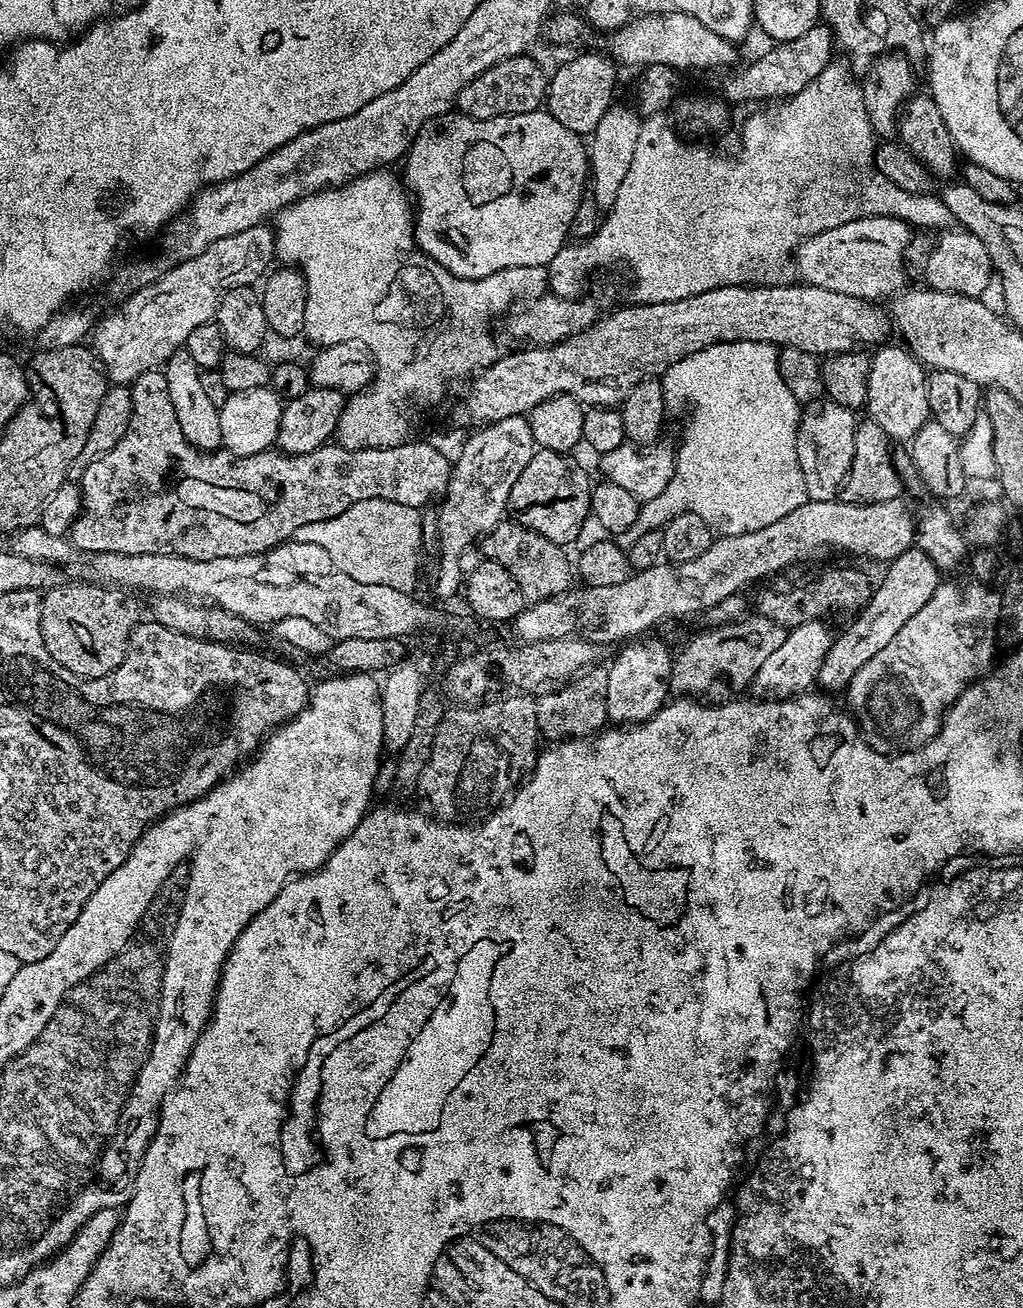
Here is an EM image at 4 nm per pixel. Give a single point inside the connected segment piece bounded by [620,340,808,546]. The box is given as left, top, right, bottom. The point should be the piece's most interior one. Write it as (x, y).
(737, 468)

